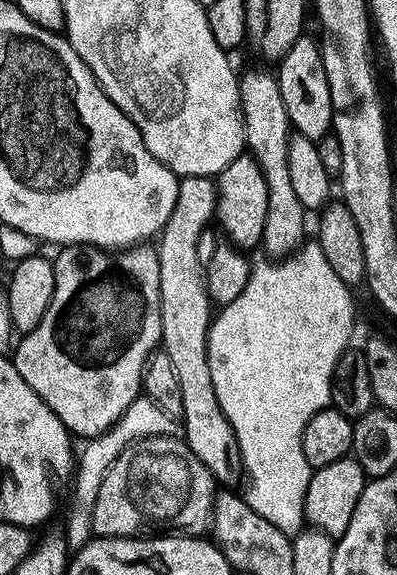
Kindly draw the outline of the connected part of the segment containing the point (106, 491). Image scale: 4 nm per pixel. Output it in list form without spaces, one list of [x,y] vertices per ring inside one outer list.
[[[177,435],[148,436],[127,444],[106,472],[92,510],[92,532],[99,536],[186,534],[201,537],[211,527],[216,481],[204,462]]]

